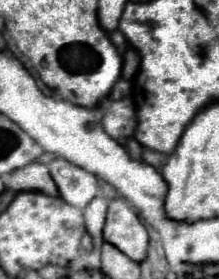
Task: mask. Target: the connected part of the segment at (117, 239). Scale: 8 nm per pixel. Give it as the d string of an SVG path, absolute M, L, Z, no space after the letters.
M112 199L108 205L104 239L112 245L118 245L122 253L134 257L134 261L142 261L148 249L148 233L134 209L124 199Z

